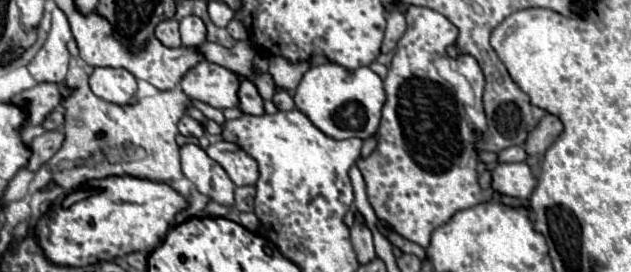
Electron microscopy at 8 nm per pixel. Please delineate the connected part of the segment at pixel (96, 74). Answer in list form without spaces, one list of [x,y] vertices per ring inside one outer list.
[[[94,68],[88,82],[98,98],[114,104],[126,104],[136,92],[136,78],[126,68]]]

